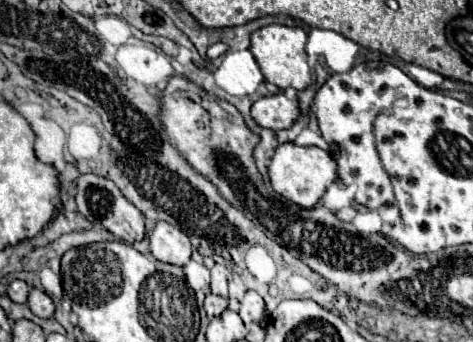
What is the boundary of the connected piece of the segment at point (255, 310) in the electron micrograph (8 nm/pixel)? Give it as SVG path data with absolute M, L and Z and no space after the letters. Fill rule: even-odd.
M246 292L246 296L242 298L240 302L240 318L250 324L250 322L262 322L264 320L264 314L266 314L266 306L264 306L264 300L260 294L256 292Z

